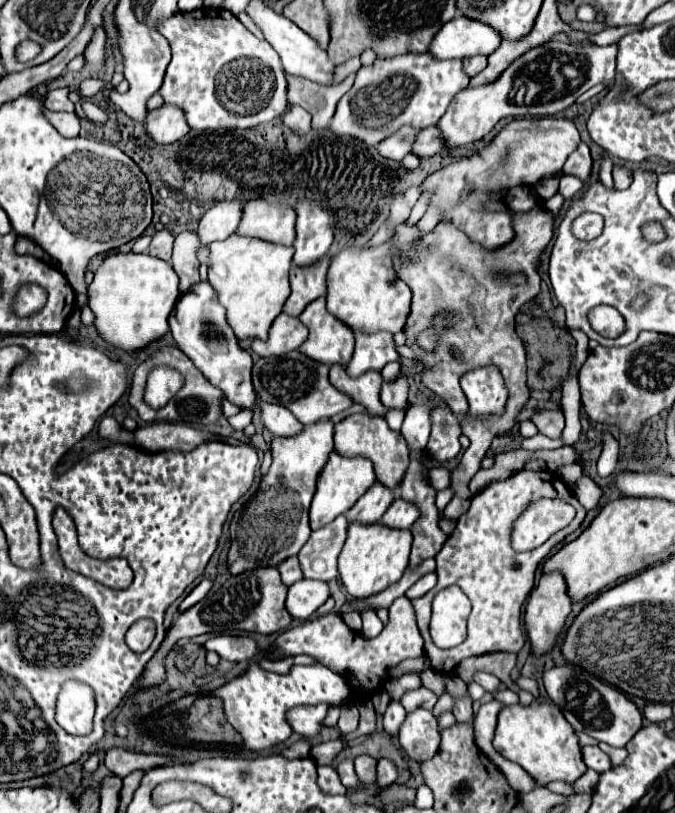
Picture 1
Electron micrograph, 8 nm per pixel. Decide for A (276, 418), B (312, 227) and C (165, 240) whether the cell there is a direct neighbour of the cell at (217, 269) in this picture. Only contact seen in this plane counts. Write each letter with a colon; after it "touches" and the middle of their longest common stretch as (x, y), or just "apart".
A: apart
B: touches (293, 254)
C: apart

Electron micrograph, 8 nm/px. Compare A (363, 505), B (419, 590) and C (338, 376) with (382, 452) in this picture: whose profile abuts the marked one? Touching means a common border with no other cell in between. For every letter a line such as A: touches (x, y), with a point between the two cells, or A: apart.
A: touches (385, 484)
B: apart
C: touches (374, 414)

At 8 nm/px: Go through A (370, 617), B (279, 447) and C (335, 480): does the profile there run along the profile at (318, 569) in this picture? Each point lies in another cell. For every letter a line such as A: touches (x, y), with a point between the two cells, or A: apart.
A: apart
B: touches (304, 543)
C: touches (327, 523)

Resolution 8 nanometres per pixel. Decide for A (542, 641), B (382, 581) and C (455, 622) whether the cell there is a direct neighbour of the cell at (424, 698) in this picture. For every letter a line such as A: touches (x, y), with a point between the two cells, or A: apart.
A: apart
B: apart
C: apart

